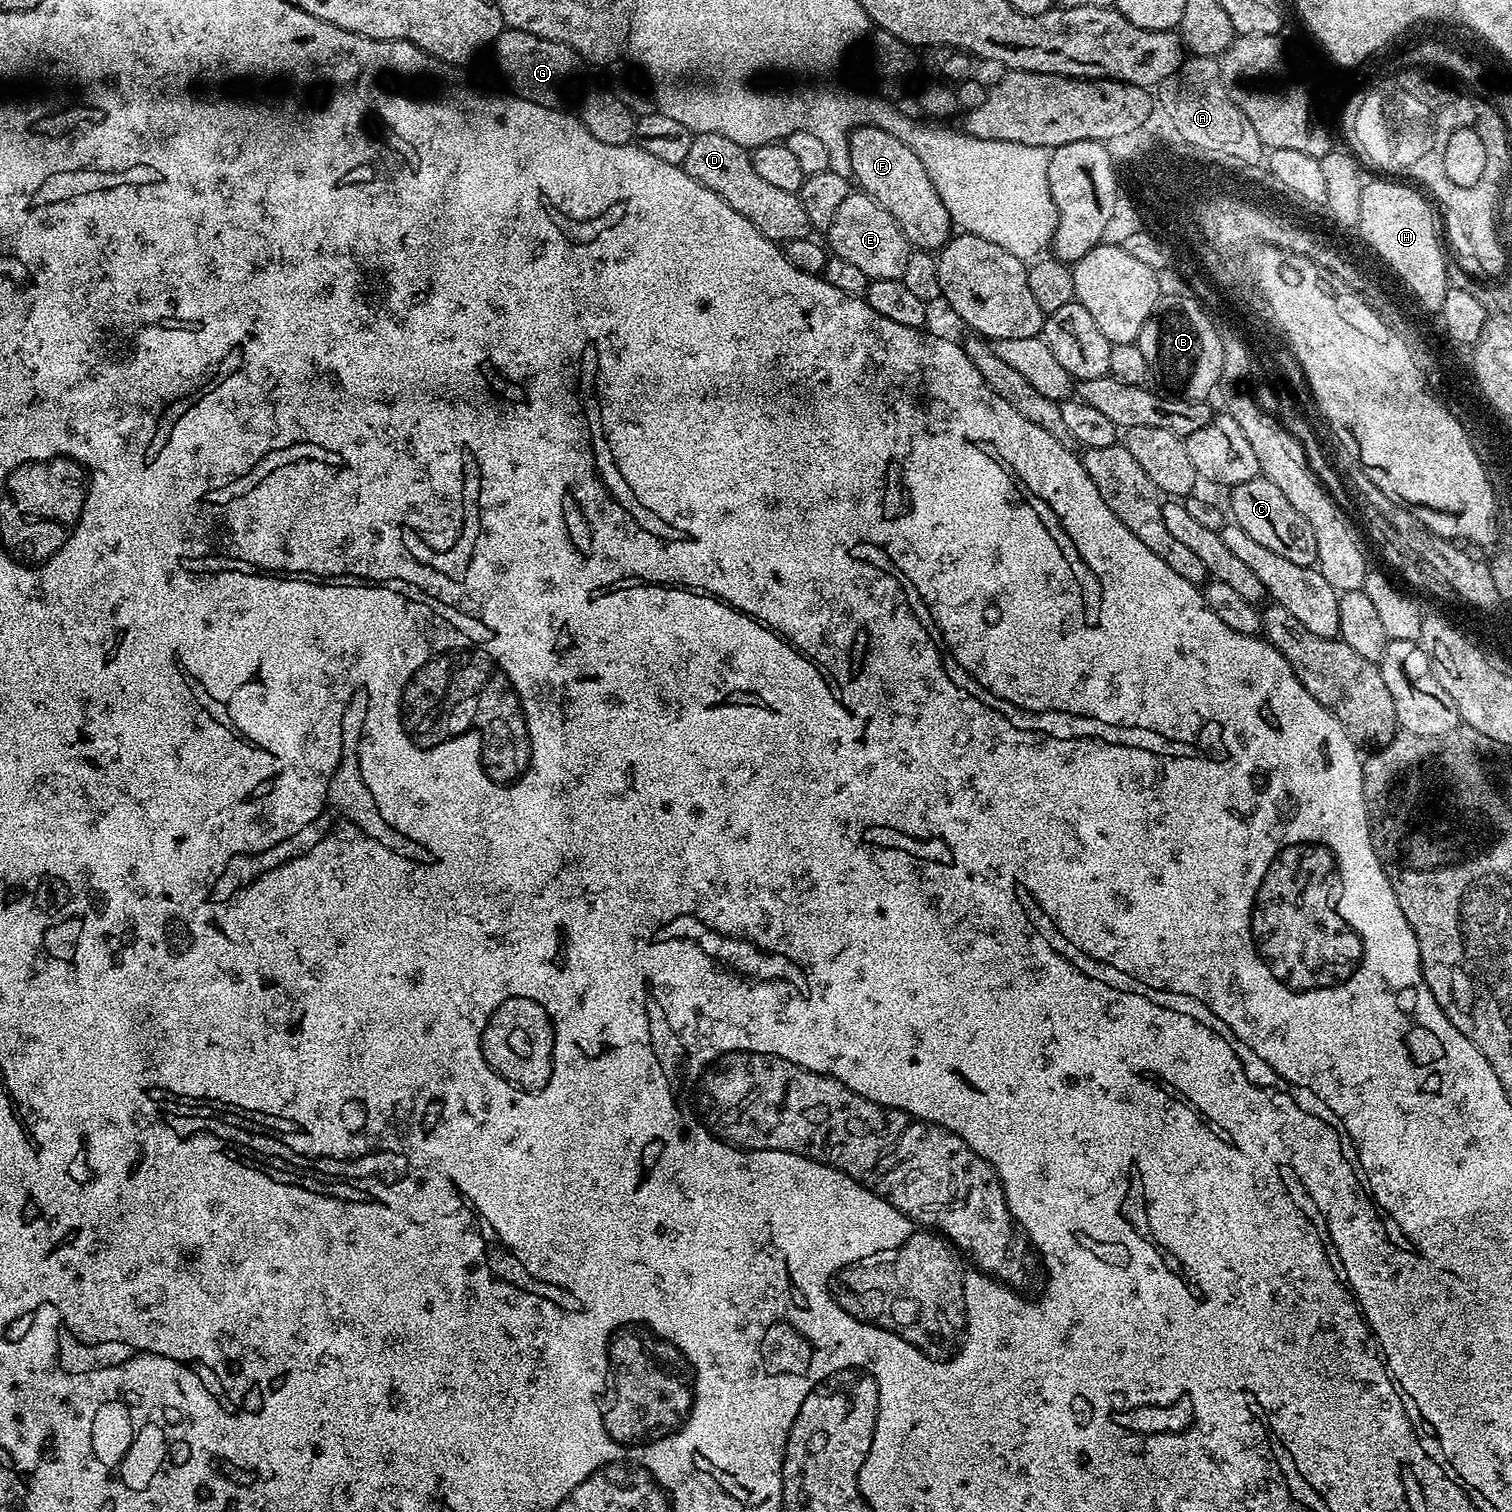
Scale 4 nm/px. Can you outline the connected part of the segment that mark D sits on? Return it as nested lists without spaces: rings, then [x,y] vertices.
[[[713,132],[695,133],[682,167],[690,178],[714,190],[714,194],[738,210],[738,214],[749,220],[766,239],[777,242],[809,239],[813,226],[799,195],[765,182],[754,171],[749,149],[743,148],[738,142],[730,142],[730,138],[722,138],[722,134]]]

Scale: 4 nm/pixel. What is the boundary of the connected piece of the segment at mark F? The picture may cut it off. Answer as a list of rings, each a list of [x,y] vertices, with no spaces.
[[[858,128],[848,138],[848,162],[855,183],[890,210],[909,245],[920,250],[939,250],[948,243],[954,232],[948,206],[942,202],[930,174],[926,174],[922,158],[906,142],[881,128]]]

